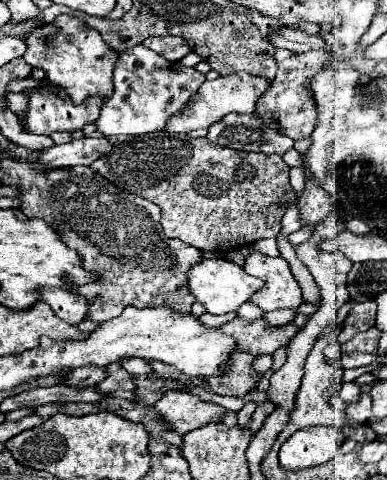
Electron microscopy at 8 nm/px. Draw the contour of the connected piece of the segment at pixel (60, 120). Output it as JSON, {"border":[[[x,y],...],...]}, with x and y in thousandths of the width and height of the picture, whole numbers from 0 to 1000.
{"border":[[[121,175],[106,188],[70,188],[75,196],[75,233],[70,233],[70,275],[85,279],[116,279],[127,283],[132,275],[194,275],[209,271],[220,258],[245,258],[251,242],[261,233],[261,217],[271,213],[266,200],[235,200],[230,208],[220,208],[220,217],[194,221],[173,192],[163,192],[163,183],[142,179],[142,175]]]}

